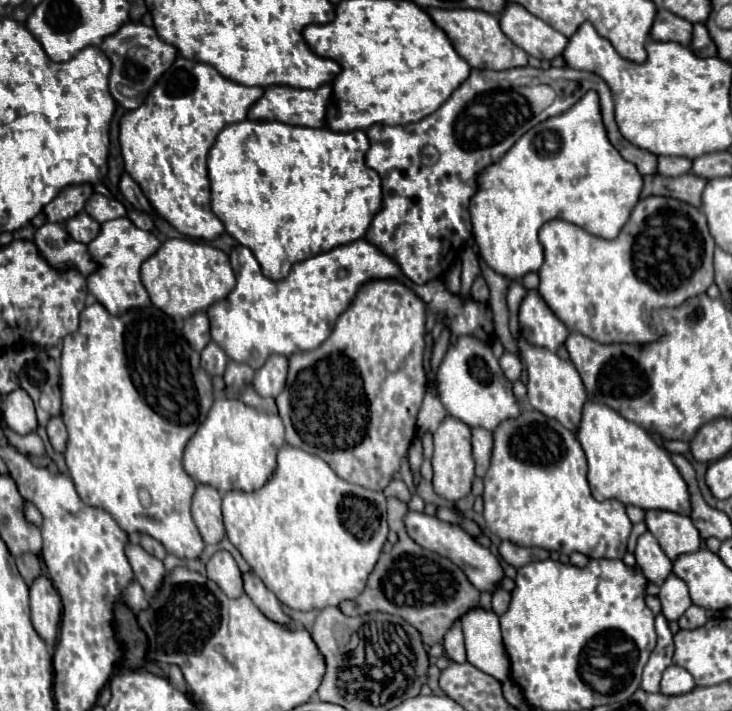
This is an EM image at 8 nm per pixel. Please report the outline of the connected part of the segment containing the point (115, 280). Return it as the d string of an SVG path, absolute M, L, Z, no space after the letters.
M119 217L113 221L107 221L101 225L101 233L97 239L89 243L89 253L97 261L99 269L87 277L89 293L103 305L111 315L123 315L127 309L135 307L147 307L151 305L151 299L147 295L147 289L141 283L139 269L143 261L147 261L155 251L161 247L161 241L151 233L137 229L127 217Z

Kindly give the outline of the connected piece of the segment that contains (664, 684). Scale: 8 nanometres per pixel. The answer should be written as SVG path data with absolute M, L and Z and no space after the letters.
M677 665L667 667L667 671L663 673L661 679L661 693L663 695L685 695L687 691L695 689L695 681L693 675Z

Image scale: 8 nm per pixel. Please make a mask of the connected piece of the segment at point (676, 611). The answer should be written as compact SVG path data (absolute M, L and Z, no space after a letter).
M673 573L661 585L659 599L661 599L663 615L667 621L679 621L679 617L683 617L683 611L687 611L687 607L693 605L689 591L687 591L687 585L679 577L675 577Z

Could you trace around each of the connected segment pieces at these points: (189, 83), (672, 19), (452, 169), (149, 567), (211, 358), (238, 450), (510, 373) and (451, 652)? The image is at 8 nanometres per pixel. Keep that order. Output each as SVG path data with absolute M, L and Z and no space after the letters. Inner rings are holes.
M177 57L171 69L157 81L139 109L121 119L121 155L125 171L139 183L155 211L179 233L215 241L225 229L211 211L207 177L207 153L219 131L229 123L239 123L263 95L261 87L245 87L219 75L207 63Z
M659 9L657 19L651 27L651 37L655 41L677 41L689 47L693 41L693 25L667 9Z
M473 69L469 79L453 91L453 95L429 117L409 123L403 127L373 125L365 133L369 137L369 167L375 169L383 181L383 209L375 215L367 241L373 243L379 251L395 259L401 271L415 283L427 283L429 279L441 277L453 261L463 243L471 237L469 221L469 201L477 193L479 173L497 163L523 133L541 123L543 119L561 115L579 99L575 92L595 89L601 99L603 119L607 123L609 141L613 147L633 165L637 165L641 175L657 173L657 155L635 147L629 143L617 129L615 123L615 105L607 83L591 71L577 69L517 69L517 71L477 71ZM507 79L531 79L531 83L547 83L557 91L557 99L539 115L533 117L515 117L513 111L513 93L507 87ZM433 145L439 151L437 163L427 171L427 165L421 163L423 147Z
M129 541L127 545L127 559L133 567L137 583L145 589L149 597L155 595L155 591L159 591L159 583L163 581L163 575L167 575L163 563L153 555L147 555L147 551L143 551L143 547L139 547L133 541Z
M209 343L203 351L201 351L201 367L209 373L209 375L223 375L225 367L227 367L227 355L225 351L217 345L217 343Z
M215 399L207 419L189 439L183 455L183 467L197 483L215 487L219 493L233 489L257 491L271 479L277 467L277 451L285 443L279 415L249 407L237 399Z
M503 353L503 357L499 359L499 365L501 365L501 369L509 381L517 381L523 373L523 363L513 353Z
M455 621L453 627L447 631L445 639L443 639L443 647L445 647L445 655L455 661L455 663L465 663L465 645L463 645L463 631L461 631L461 623Z

